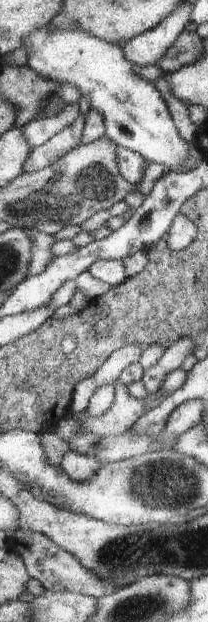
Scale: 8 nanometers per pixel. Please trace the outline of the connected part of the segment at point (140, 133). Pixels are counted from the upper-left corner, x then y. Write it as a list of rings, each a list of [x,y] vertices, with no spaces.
[[[48,24],[35,30],[23,41],[21,48],[28,52],[27,65],[42,76],[78,85],[82,94],[89,96],[92,109],[102,114],[106,136],[117,145],[140,153],[150,163],[168,165],[177,172],[177,166],[187,161],[189,144],[180,136],[163,94],[134,72],[123,47],[84,31],[52,31],[50,27]]]

